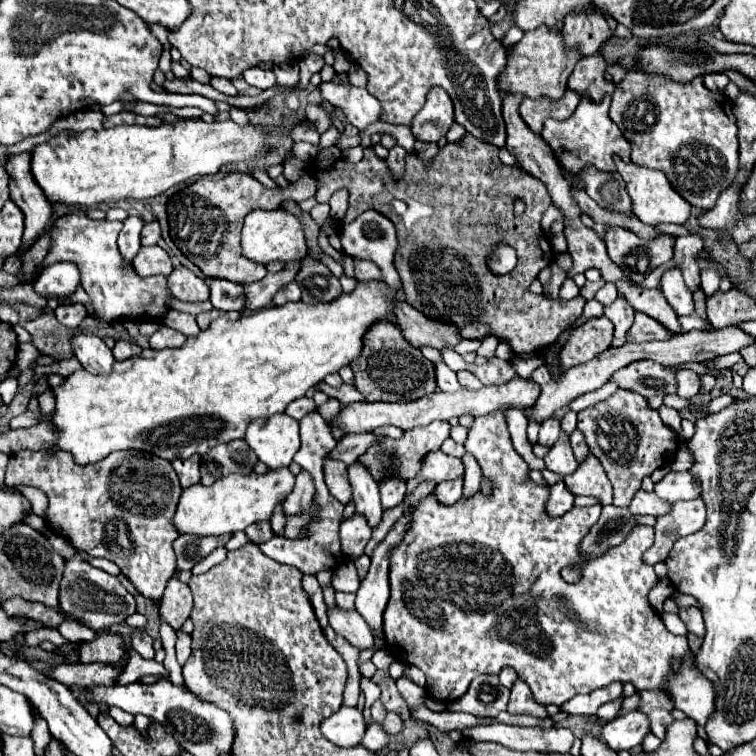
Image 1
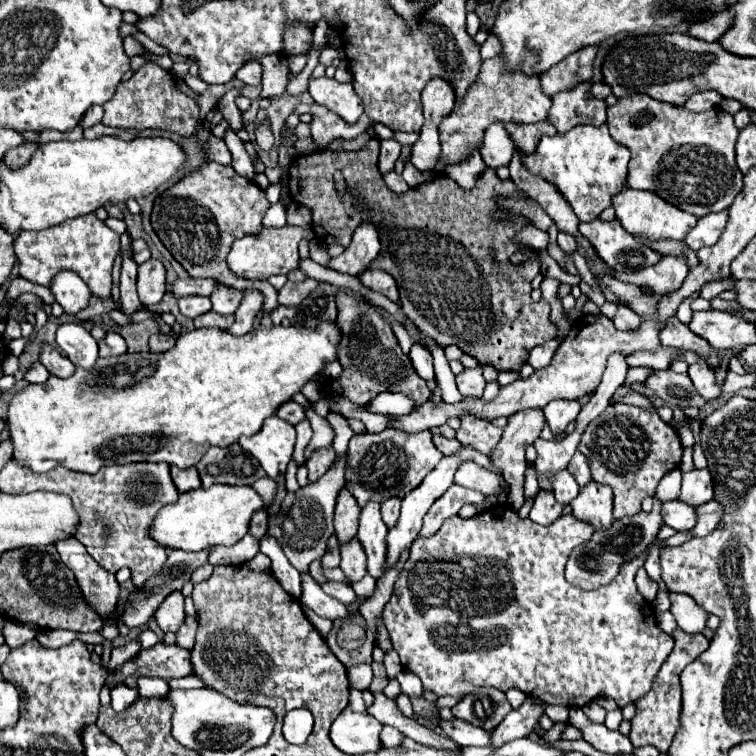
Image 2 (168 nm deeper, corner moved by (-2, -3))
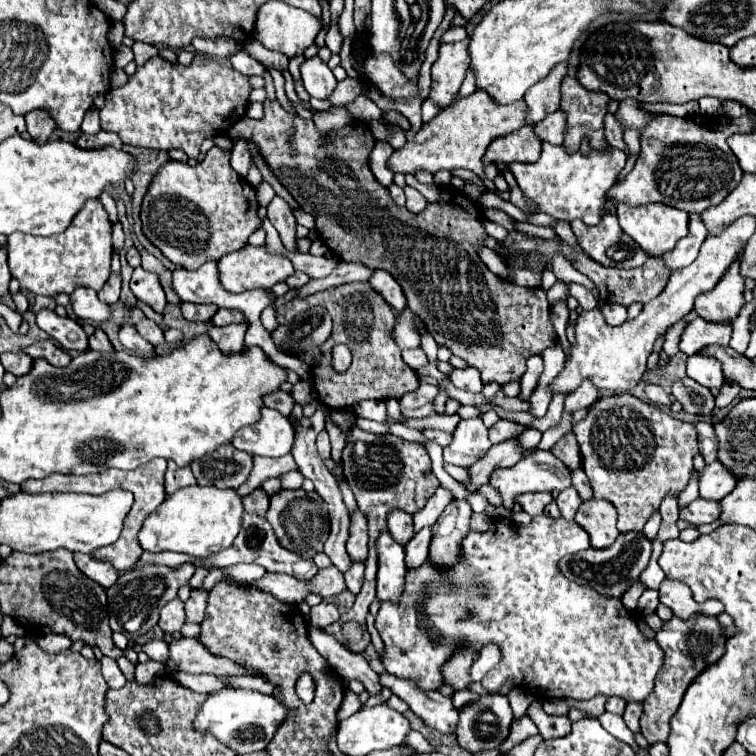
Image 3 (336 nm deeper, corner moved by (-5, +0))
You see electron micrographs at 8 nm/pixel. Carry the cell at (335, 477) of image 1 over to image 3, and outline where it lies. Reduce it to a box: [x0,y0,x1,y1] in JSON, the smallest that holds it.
[347,511,367,561]

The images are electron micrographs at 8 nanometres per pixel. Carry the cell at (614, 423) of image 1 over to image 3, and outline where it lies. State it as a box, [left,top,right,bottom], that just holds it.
[573,393,697,531]

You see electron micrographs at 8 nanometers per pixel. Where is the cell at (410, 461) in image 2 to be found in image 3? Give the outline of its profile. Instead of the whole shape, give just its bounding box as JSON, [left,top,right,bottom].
[341,427,439,625]

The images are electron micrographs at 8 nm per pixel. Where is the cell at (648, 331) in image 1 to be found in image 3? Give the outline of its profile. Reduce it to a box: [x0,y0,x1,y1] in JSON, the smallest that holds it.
[601,303,629,325]

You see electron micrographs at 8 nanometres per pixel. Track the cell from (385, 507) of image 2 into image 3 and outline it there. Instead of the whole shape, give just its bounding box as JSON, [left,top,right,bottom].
[387,507,413,545]

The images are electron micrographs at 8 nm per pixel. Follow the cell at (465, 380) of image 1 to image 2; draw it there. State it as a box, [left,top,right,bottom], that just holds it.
[456,368,484,396]

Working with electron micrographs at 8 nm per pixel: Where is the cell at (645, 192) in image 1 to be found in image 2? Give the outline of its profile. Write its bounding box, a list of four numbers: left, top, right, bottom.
[612,188,698,242]

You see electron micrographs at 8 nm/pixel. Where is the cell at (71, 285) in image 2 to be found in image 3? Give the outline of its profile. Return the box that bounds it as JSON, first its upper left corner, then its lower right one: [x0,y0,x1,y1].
[71,287,111,323]

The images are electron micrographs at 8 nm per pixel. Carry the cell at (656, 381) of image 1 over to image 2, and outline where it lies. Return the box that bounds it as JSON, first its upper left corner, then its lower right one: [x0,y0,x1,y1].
[646,370,706,408]

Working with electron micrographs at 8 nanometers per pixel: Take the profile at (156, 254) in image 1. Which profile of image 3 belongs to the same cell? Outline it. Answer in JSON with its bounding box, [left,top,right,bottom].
[131,267,167,313]

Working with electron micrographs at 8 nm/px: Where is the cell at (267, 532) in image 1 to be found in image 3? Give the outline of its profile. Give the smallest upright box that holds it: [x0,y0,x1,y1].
[243,489,269,517]

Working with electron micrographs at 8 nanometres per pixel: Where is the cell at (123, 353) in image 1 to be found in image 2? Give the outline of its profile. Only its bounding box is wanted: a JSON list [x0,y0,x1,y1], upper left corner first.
[98,330,126,357]

